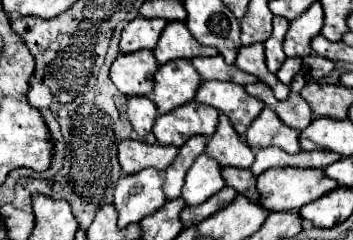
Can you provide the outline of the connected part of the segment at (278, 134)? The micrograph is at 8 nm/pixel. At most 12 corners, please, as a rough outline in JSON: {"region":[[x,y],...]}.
{"region":[[270,107],[246,131],[250,147],[298,153],[298,131]]}

